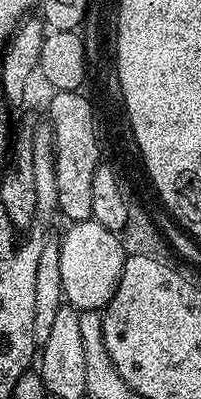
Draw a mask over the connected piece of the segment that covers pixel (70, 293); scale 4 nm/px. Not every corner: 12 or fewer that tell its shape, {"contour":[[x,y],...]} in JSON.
{"contour":[[92,220],[59,238],[74,310],[98,310],[121,282],[118,235]]}

